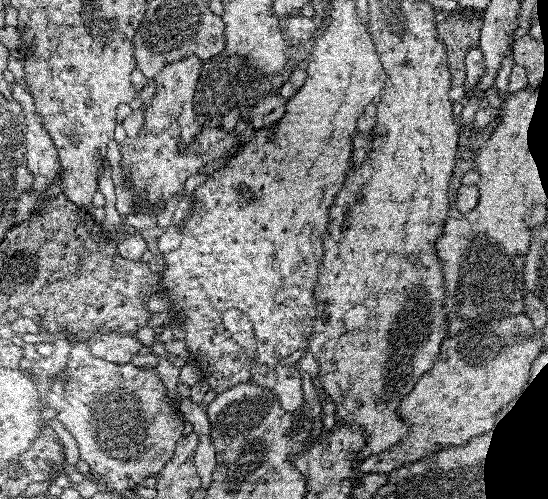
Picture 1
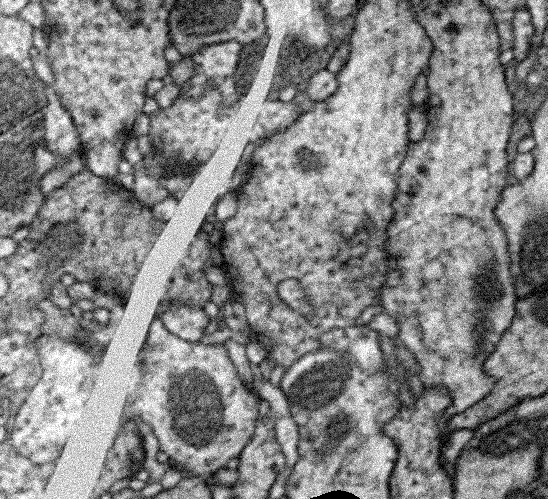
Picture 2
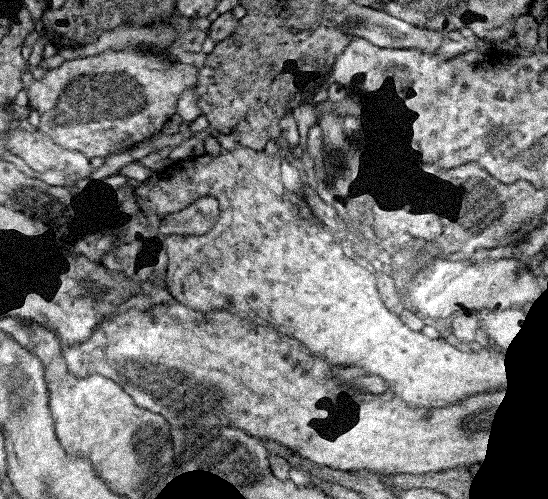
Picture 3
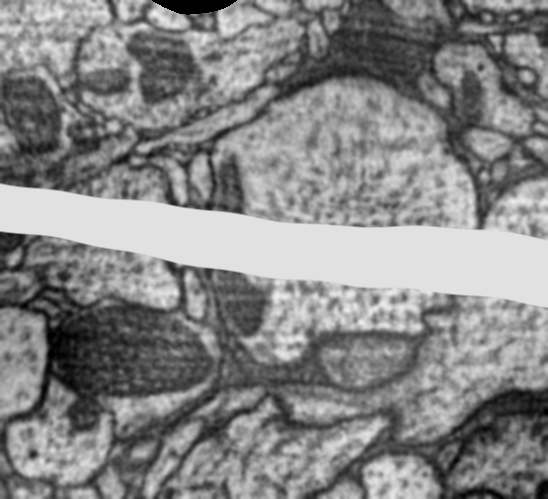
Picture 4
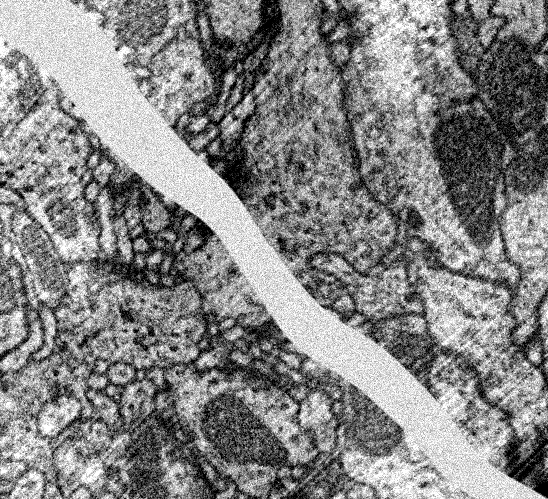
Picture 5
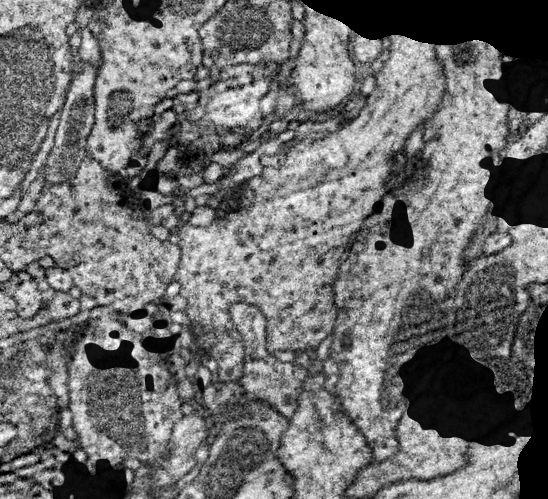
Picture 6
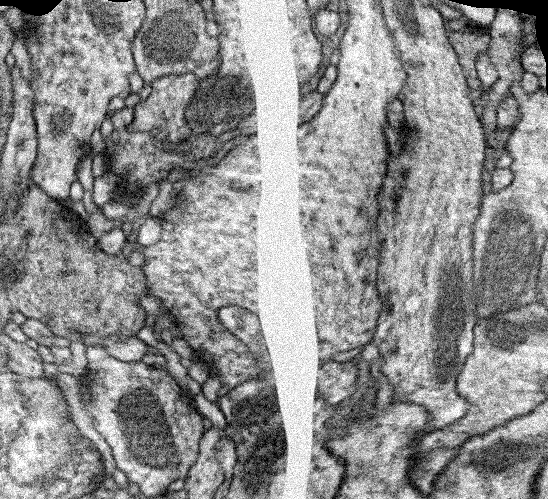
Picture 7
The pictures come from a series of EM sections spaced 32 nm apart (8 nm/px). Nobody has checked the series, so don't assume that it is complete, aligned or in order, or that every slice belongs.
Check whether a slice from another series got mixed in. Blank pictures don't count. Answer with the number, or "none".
4

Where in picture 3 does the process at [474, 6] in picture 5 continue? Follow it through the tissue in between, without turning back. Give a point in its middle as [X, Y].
[297, 477]

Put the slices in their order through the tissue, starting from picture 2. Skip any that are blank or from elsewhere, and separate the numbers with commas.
2, 1, 7, 3, 6, 5

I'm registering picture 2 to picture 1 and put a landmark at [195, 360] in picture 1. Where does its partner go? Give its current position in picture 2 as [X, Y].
[257, 336]

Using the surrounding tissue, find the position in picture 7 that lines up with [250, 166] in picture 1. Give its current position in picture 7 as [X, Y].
[245, 164]

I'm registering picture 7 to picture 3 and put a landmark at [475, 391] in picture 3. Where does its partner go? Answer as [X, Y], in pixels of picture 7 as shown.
[380, 15]

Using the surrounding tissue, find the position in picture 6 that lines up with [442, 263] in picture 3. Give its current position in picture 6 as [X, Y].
[299, 66]

